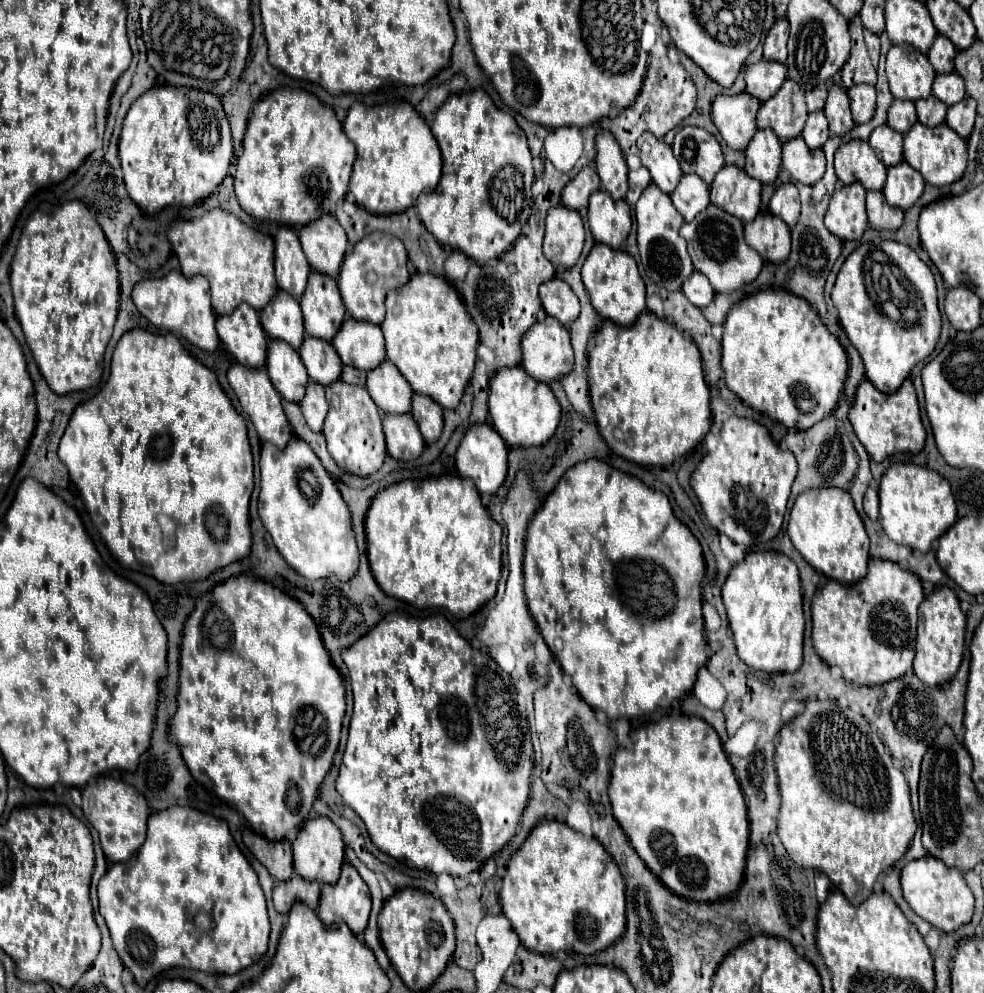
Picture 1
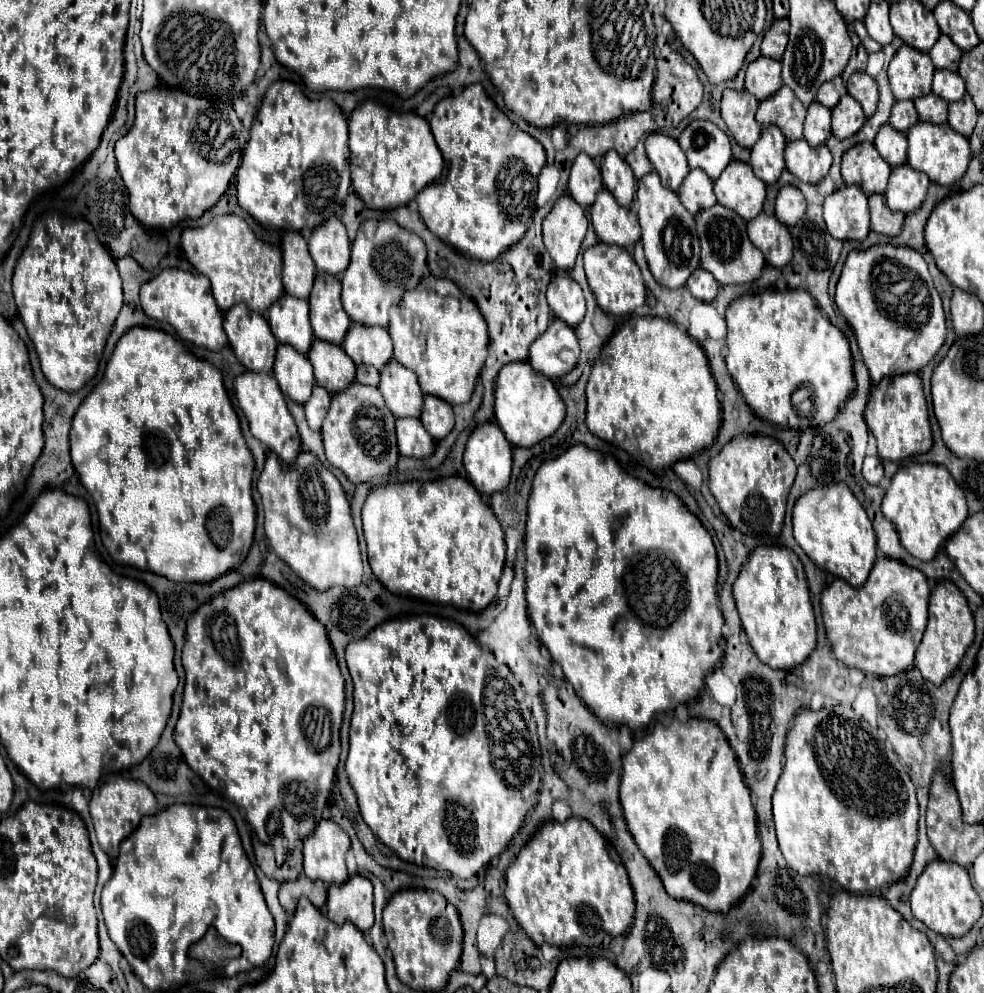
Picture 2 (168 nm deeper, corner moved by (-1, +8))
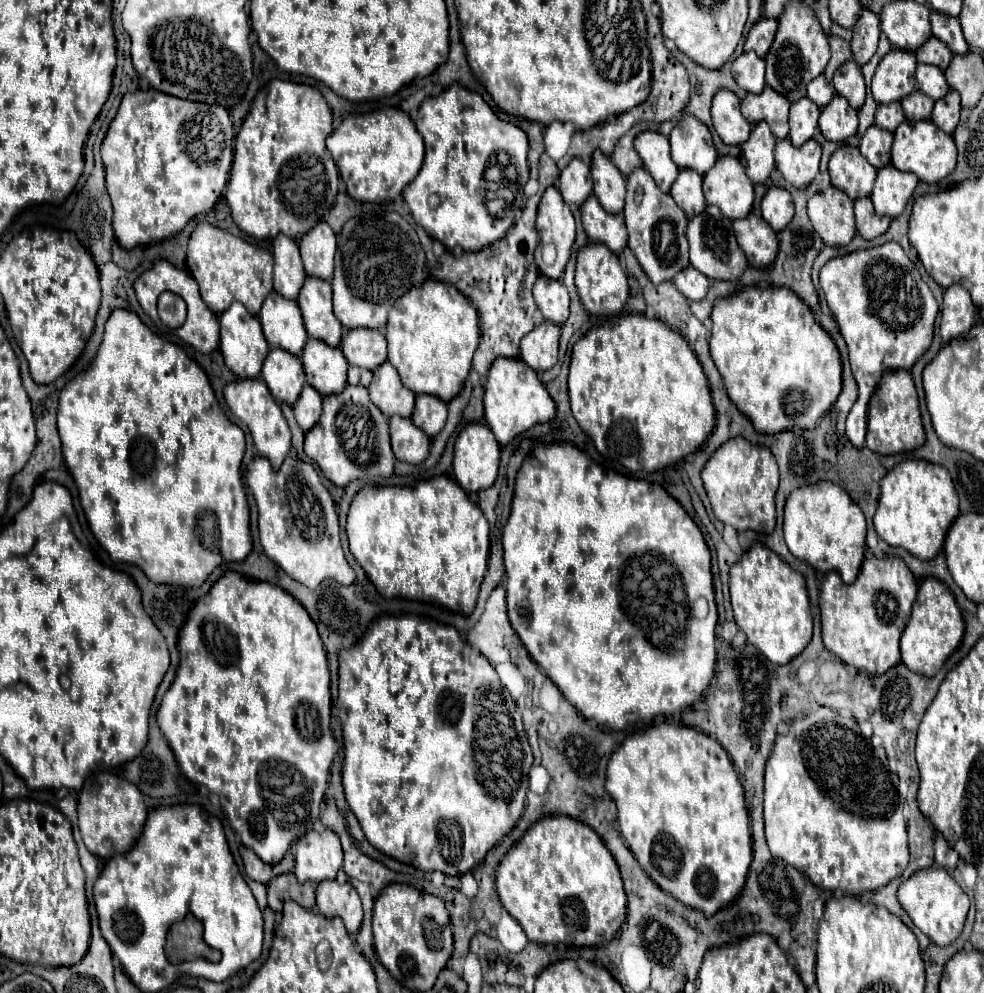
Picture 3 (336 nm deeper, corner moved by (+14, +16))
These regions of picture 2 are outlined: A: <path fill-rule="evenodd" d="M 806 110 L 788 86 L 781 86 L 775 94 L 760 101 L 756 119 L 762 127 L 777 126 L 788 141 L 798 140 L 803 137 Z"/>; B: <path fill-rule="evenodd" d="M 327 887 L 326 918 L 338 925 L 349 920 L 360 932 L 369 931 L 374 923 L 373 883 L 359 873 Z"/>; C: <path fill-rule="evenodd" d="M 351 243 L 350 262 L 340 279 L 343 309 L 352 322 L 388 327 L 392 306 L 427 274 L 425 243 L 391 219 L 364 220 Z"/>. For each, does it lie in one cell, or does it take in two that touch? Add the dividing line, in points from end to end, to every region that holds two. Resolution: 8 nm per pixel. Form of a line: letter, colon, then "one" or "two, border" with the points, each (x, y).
A: one
B: one
C: one

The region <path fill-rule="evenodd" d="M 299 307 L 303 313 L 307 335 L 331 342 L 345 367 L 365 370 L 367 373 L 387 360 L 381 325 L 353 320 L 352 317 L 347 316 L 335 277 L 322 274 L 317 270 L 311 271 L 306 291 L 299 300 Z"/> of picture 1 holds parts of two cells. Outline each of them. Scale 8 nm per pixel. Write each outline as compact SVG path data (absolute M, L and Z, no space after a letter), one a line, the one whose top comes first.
M311 271L306 291L299 300L307 335L331 342L347 316L337 279Z
M346 316L331 344L345 367L369 372L387 360L381 325Z

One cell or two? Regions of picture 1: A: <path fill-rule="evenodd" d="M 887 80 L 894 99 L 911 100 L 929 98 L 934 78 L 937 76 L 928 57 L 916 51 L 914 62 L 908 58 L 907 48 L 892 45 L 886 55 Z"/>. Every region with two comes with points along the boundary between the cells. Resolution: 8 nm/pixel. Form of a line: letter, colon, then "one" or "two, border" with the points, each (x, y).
A: one

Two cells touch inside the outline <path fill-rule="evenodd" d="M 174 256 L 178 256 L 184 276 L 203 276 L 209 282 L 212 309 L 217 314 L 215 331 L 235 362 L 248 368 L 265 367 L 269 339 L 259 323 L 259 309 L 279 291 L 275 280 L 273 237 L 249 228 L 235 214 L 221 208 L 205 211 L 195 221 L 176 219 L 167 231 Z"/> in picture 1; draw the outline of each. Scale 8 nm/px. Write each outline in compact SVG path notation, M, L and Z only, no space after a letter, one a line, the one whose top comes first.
M221 208L205 211L195 221L176 219L167 231L174 256L178 256L184 276L203 276L209 282L212 309L217 316L234 312L240 304L259 310L279 291L275 280L273 237L249 228L235 214Z
M240 304L231 314L217 316L215 331L235 362L252 369L265 367L269 339L259 323L259 310Z

